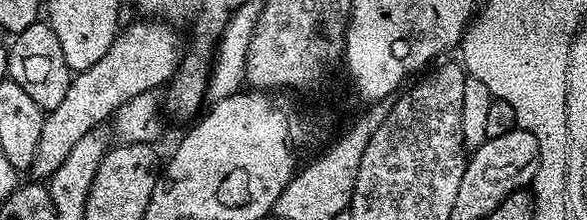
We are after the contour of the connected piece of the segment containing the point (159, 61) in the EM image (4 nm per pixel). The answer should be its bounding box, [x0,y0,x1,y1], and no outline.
[29,18,185,178]

